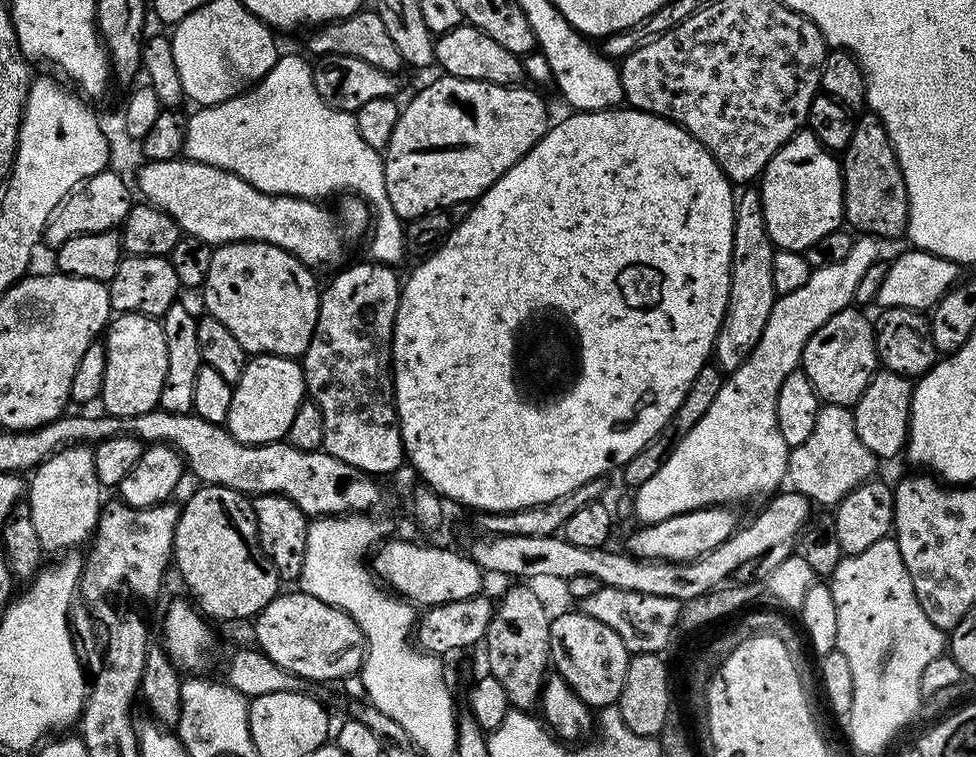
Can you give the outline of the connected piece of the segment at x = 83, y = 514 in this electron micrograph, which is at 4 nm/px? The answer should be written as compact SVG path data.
M81 443L73 444L46 458L31 473L26 484L28 513L34 522L38 542L45 553L72 550L75 544L91 541L96 523L100 521L102 486L94 470L93 449Z

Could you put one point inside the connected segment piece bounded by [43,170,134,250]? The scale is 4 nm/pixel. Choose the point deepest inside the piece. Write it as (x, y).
(100, 204)

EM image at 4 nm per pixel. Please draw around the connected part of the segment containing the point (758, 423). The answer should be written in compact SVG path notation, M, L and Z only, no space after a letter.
M867 234L853 239L850 254L842 262L813 268L799 290L776 297L766 330L762 330L750 358L738 370L727 373L710 410L678 441L658 474L635 489L637 521L674 518L674 514L699 508L736 506L739 500L767 497L785 483L790 449L778 430L778 390L786 382L786 374L801 367L804 347L814 330L855 301L858 282L881 259L880 244L877 237Z

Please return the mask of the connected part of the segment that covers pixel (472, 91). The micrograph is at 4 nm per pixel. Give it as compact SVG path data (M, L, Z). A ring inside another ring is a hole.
M437 75L437 80L432 80L412 101L401 107L400 117L398 118L398 126L394 126L394 135L390 138L388 147L384 149L382 155L385 164L386 176L386 193L390 200L390 205L397 212L400 219L404 222L415 220L418 216L425 216L428 212L438 212L447 210L454 202L477 201L490 186L494 186L494 182L498 182L498 178L502 178L502 174L506 174L506 170L510 170L510 166L514 166L529 150L547 134L550 127L550 119L548 120L548 108L544 105L544 100L531 87L525 86L498 86L490 82L482 82L481 80L467 80L466 78L454 78L453 76Z

